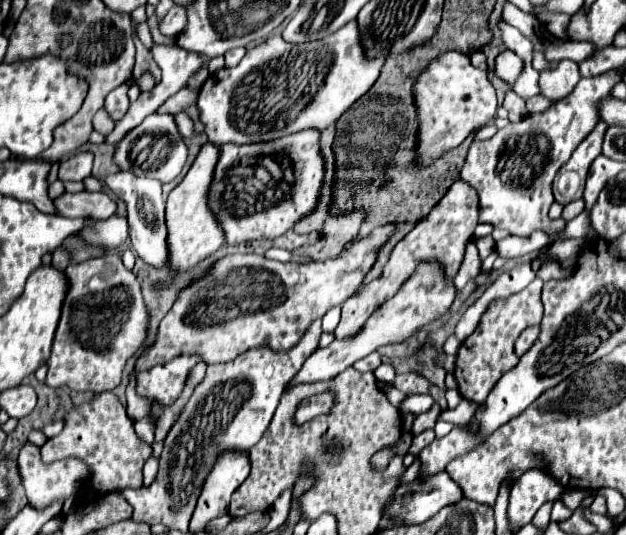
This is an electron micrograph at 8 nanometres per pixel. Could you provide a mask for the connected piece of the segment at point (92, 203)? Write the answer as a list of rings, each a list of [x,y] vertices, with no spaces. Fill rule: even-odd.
[[[83,191],[83,193],[63,193],[59,199],[53,201],[57,211],[63,217],[71,217],[71,219],[97,219],[103,221],[107,217],[111,217],[117,211],[117,203],[105,195],[105,193],[91,193],[91,191]]]

